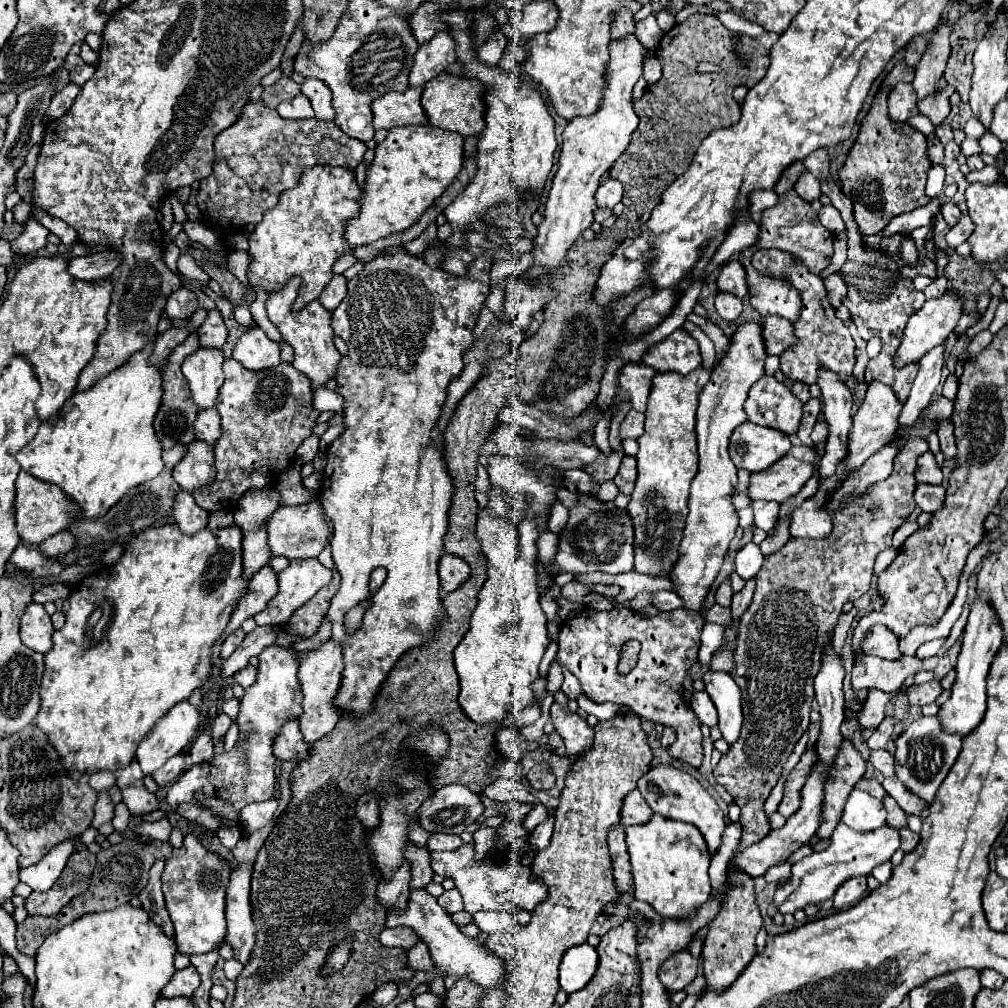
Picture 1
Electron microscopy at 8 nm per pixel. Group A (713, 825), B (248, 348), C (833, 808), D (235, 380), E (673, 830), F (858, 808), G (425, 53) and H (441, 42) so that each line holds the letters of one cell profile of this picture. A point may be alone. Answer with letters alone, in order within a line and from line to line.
A
B
C
D
E
F
G H

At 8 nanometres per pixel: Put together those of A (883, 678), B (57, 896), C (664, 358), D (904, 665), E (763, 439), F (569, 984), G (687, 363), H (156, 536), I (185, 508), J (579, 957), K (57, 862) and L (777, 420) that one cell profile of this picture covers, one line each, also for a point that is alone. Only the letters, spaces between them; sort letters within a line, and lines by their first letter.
A D
B
C G
E
F J
H
I
K
L

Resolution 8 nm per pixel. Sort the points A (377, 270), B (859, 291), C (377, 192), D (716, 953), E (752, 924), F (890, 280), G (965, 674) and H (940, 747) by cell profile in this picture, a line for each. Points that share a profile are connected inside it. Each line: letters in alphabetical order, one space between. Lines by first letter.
A
B F
C
D E
G
H

